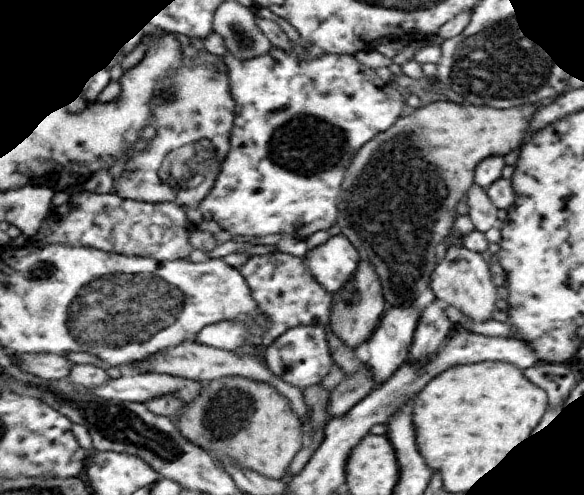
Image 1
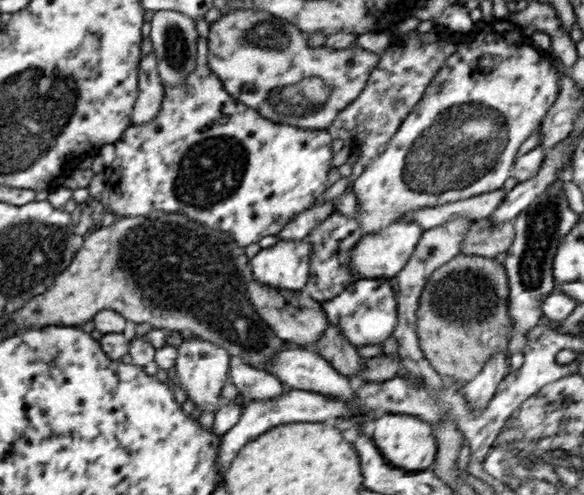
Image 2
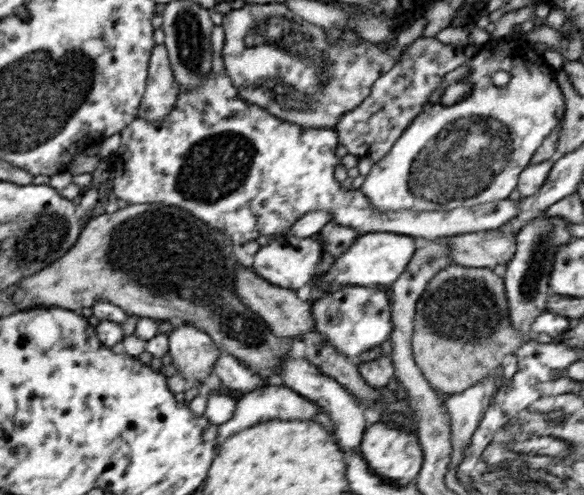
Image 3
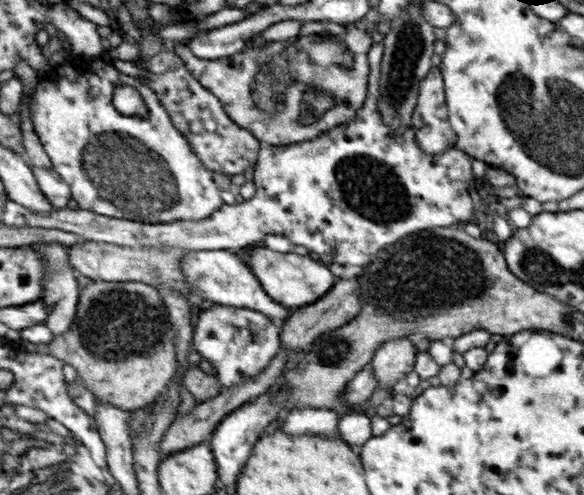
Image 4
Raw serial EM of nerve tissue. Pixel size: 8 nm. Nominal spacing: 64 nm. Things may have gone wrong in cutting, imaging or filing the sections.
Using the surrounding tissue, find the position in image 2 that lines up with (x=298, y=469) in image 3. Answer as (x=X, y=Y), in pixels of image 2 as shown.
(x=313, y=468)

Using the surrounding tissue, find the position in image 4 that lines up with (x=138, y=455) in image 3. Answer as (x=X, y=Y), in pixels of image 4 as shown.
(x=442, y=479)

